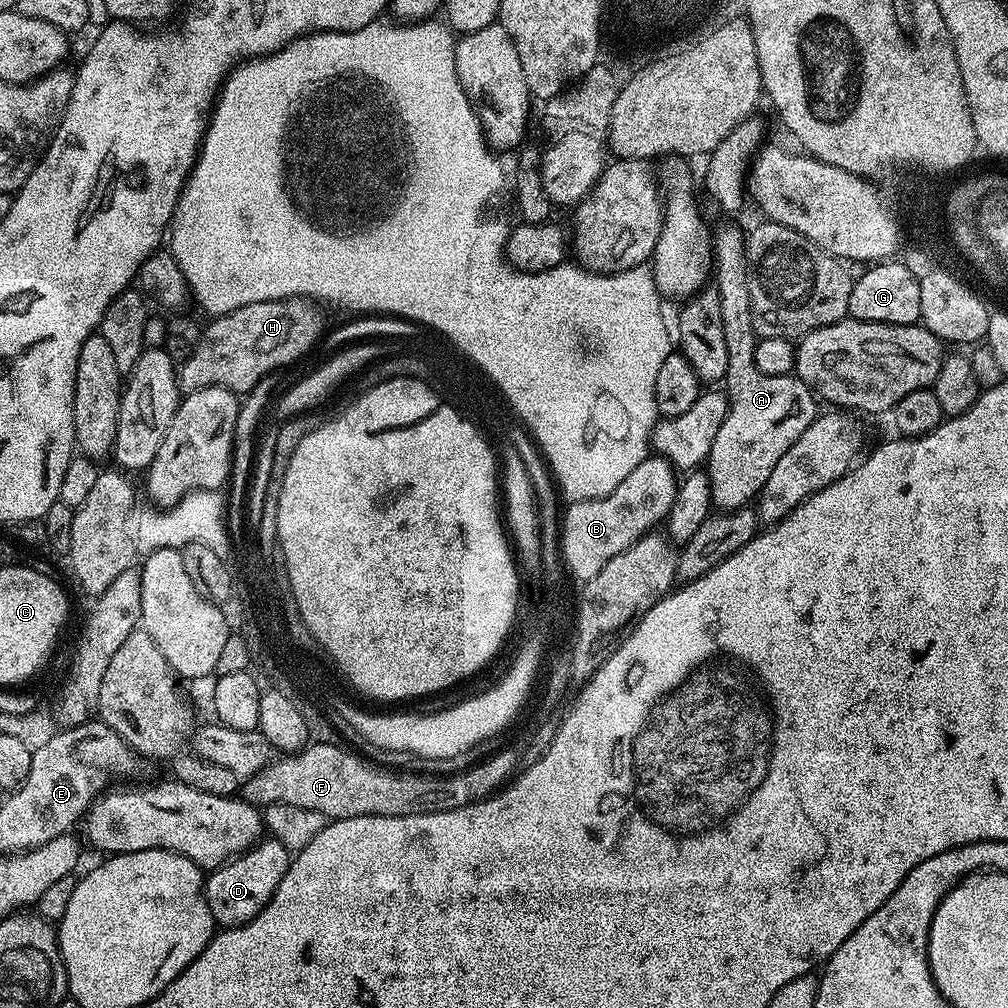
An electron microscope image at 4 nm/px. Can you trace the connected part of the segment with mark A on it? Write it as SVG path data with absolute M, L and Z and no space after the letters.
M728 224L720 236L711 237L710 243L714 280L722 302L722 330L726 333L728 361L722 388L728 397L728 413L722 426L718 426L718 434L714 434L706 471L712 483L713 505L720 510L731 510L751 505L759 497L778 458L802 438L802 430L816 420L818 407L813 389L795 375L762 374L754 362L758 337L750 310L750 265L745 233Z

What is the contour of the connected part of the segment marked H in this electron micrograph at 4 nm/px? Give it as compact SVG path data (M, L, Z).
M307 298L250 302L238 310L217 316L195 341L193 353L178 368L181 393L218 386L237 394L251 392L253 386L271 372L300 360L316 344L324 328L324 316Z

